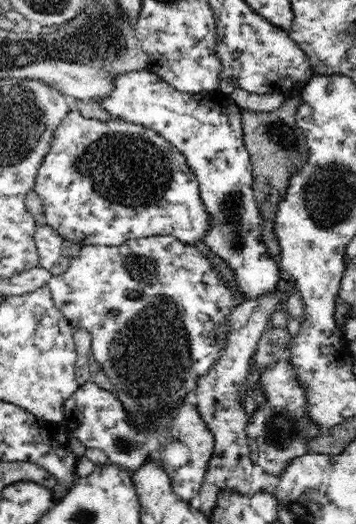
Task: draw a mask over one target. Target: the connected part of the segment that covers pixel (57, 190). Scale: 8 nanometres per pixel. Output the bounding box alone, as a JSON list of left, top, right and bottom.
[32,111,206,246]

